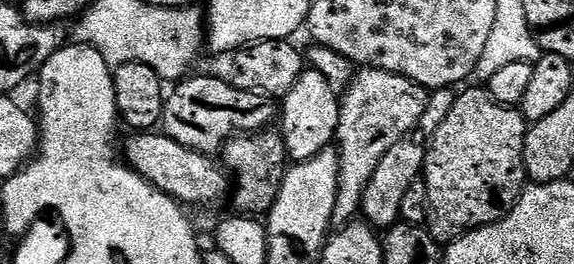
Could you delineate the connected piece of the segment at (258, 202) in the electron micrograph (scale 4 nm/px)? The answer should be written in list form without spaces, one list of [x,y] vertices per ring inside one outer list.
[[[274,129],[243,133],[226,144],[225,155],[224,167],[232,176],[234,207],[238,210],[235,212],[245,213],[250,217],[265,216],[271,205],[278,200],[280,185],[288,170],[288,152],[281,134]]]

